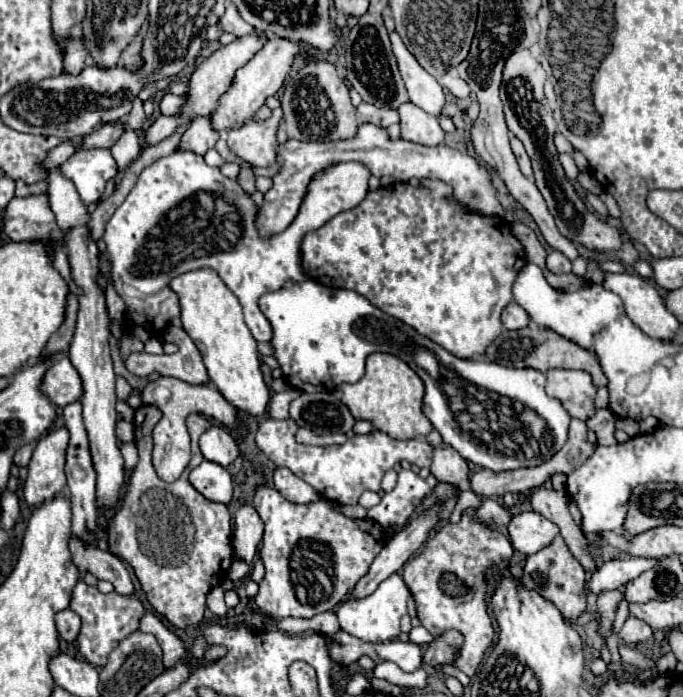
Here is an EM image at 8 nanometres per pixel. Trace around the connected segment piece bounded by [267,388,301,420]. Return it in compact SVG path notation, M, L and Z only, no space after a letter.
M287 388L285 392L279 392L275 394L271 400L269 400L269 416L275 418L275 420L285 420L289 418L289 402L293 398L297 398L301 394L301 390L293 390L293 388Z

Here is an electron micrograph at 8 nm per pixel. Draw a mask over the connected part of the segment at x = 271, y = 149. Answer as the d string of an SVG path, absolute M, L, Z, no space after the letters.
M277 108L267 120L249 120L241 126L231 128L227 134L227 146L241 160L253 166L271 166L275 162L275 132L281 124L281 116L283 112L281 108Z

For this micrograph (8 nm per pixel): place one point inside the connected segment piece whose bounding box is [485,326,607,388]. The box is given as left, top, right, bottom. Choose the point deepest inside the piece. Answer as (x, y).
(539, 348)

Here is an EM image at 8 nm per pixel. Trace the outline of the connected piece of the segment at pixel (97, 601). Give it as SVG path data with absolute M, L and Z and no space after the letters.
M83 580L71 592L69 608L81 618L81 632L77 636L77 646L83 658L95 666L105 666L109 652L131 632L139 628L139 618L145 612L143 604L133 596L123 596L119 592L101 594L97 588L87 586Z

